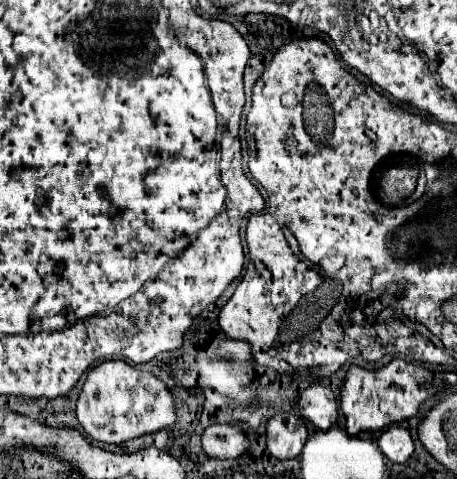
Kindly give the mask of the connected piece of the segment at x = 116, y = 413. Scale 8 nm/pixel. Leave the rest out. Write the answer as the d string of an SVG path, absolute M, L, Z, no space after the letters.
M110 360L88 372L86 384L76 404L76 418L86 434L90 434L94 440L122 444L142 434L152 434L172 426L176 414L172 394L164 382L160 382L150 372L142 372L122 360Z

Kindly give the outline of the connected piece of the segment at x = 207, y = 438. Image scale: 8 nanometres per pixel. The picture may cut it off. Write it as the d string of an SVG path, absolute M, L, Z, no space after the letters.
M212 424L202 434L204 452L210 458L238 458L242 456L250 444L246 434L232 424Z

